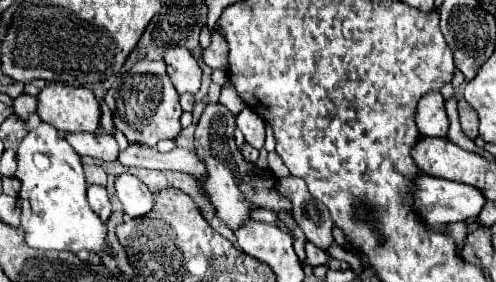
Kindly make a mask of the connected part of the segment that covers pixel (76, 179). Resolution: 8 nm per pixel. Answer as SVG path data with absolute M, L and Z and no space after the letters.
M40 123L30 131L18 147L16 177L22 183L20 203L20 227L24 241L34 249L56 249L78 253L82 249L100 257L114 255L108 243L106 223L90 209L86 201L86 181L80 163L80 155L68 147L68 141L58 137L58 131L48 123Z

